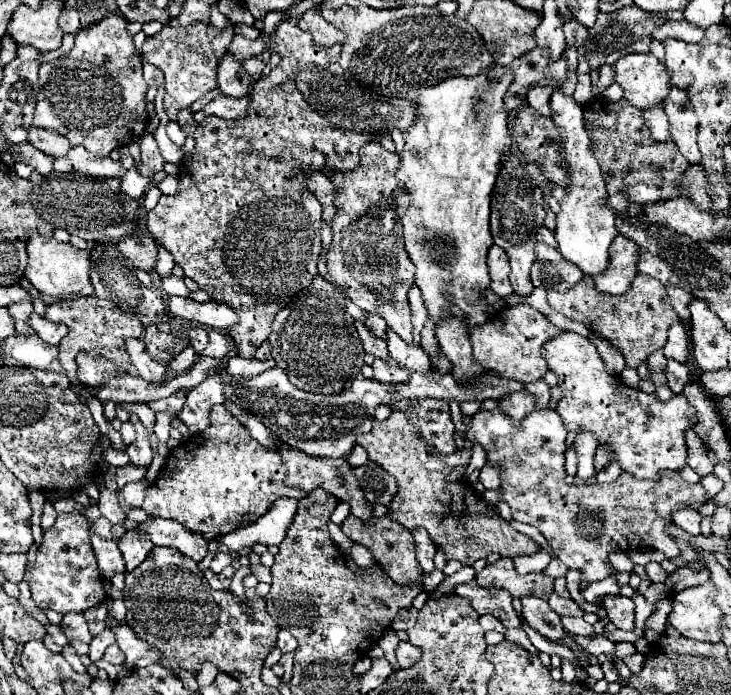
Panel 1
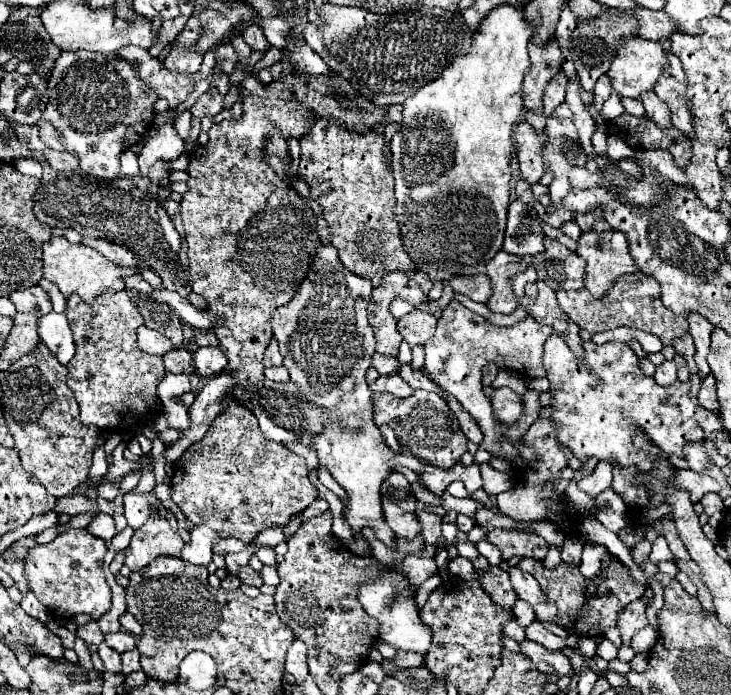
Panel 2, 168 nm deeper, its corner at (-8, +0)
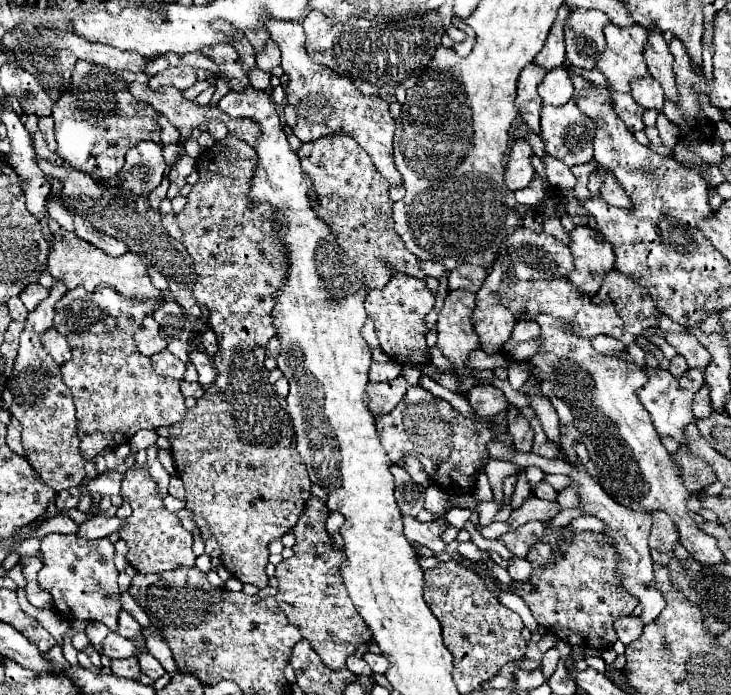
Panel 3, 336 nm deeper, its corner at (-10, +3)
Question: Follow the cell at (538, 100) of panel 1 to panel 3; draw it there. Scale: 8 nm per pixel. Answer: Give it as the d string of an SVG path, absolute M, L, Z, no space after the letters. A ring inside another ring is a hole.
M558 67L554 71L548 71L544 81L538 85L538 93L542 97L542 103L546 105L564 105L566 99L574 97L574 87L568 77L566 67Z

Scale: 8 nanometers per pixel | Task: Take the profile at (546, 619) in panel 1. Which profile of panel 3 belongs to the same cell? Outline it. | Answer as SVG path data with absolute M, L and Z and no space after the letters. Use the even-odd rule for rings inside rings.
M512 557L508 559L508 567L506 567L508 575L514 579L514 581L528 581L530 579L530 573L532 573L532 567L526 559L520 559L520 557Z

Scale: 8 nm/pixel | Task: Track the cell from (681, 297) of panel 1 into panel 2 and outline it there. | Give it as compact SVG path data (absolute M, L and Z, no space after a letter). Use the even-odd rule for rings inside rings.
M690 312L686 316L688 324L690 324L690 334L694 336L694 345L696 349L695 362L698 366L698 376L706 376L711 370L707 362L707 355L710 350L710 332L712 332L712 324L698 312Z

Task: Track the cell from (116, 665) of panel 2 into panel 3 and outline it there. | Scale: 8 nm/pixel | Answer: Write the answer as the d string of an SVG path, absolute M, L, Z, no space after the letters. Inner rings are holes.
M128 657L128 659L114 659L110 663L114 675L124 677L124 679L138 679L140 671L138 671L138 659L136 657Z

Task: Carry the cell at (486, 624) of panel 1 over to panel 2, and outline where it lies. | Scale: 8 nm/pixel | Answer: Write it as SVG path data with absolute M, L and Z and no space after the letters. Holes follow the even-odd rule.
M512 618L512 620L508 620L508 622L504 622L504 634L506 636L510 636L510 638L514 638L516 642L522 642L526 636L524 636L524 628L518 624L518 620L516 618Z

